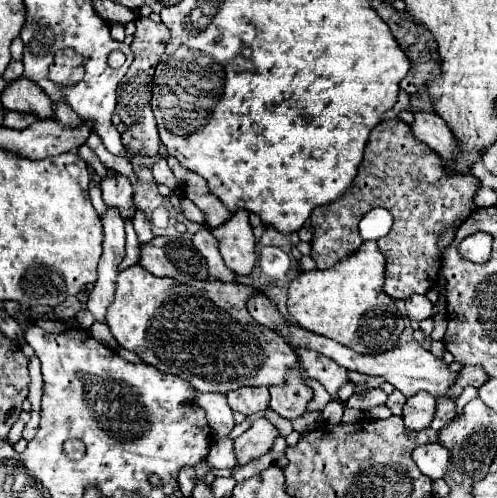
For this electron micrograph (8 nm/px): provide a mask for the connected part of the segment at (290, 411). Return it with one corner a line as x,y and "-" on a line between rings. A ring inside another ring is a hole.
290,373
286,385
270,387
270,407
286,419
296,419
306,413
306,403
312,399
312,389
306,385
304,377

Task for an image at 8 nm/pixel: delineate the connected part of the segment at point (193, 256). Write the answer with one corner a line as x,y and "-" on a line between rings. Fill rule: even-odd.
154,237
152,241
148,241
146,245
140,245
140,265
154,273
156,277
174,277
182,283
192,281
192,279
208,279
208,271
206,271
206,259
198,253
198,249
192,245
192,241
186,239
176,239
172,237

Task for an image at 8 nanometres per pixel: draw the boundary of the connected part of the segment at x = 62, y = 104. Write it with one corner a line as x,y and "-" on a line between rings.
58,101
58,103
54,103
54,117
60,121
60,123
64,123
64,125
78,125
78,123
82,123
82,119
70,109
70,105
66,105
66,101

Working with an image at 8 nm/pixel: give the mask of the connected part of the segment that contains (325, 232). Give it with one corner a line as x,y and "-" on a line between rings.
400,119
382,121
370,133
352,187
340,199
312,211
310,227
314,237
310,255
318,269
330,269
362,245
358,221
364,213
372,207
386,207
394,215
394,225
386,237
378,239
378,247
386,257
384,289
394,299
428,293
438,283
440,233
458,227
476,209
474,197
480,187
480,179
470,173
448,173
438,153
418,141
408,123

